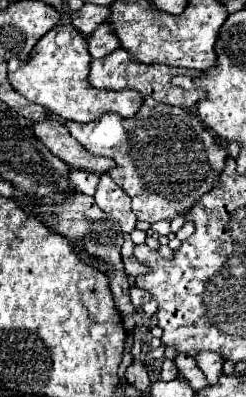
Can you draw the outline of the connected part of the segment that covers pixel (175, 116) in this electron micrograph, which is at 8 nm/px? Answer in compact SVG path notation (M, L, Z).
M150 96L144 98L142 108L132 118L104 114L102 118L90 122L90 124L66 122L64 126L90 154L108 156L118 164L118 168L108 170L108 174L132 198L132 210L136 212L138 220L144 220L150 224L158 222L158 220L172 220L180 214L188 214L188 210L206 192L210 192L216 186L216 182L224 170L224 162L226 162L226 150L222 146L218 146L220 142L202 126L202 122L198 120L198 116L194 112L156 102Z

